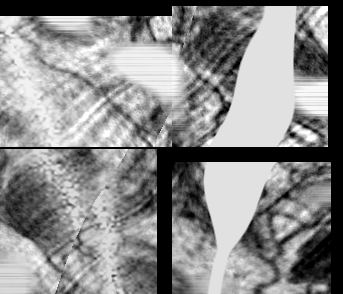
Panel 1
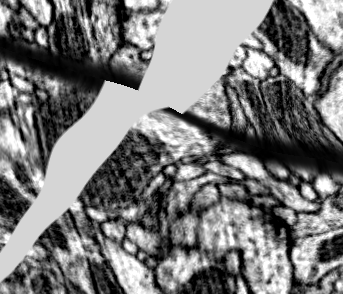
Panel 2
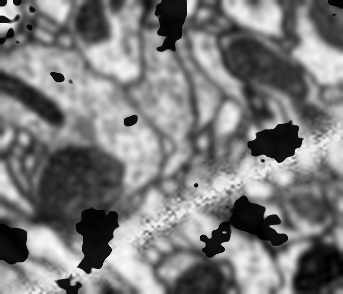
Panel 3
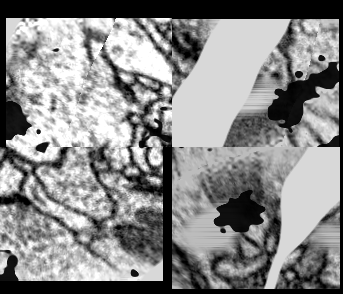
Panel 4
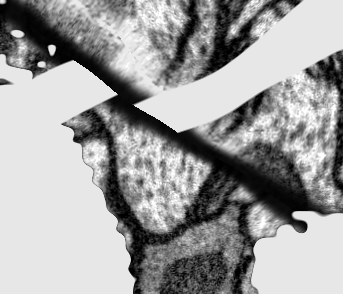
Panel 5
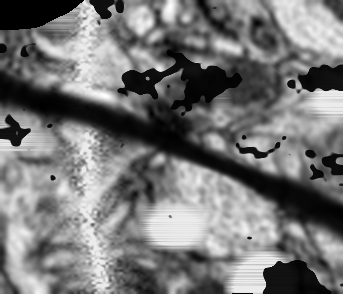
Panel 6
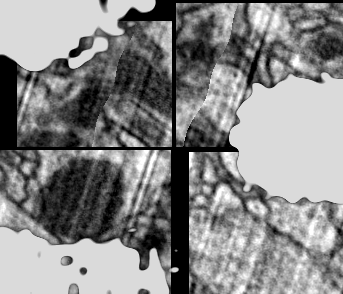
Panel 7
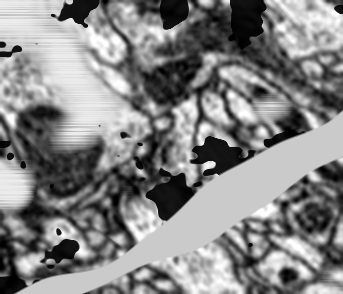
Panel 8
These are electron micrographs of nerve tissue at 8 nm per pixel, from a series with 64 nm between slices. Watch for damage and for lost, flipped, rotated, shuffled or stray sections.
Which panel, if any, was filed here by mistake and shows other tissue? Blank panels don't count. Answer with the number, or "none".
5

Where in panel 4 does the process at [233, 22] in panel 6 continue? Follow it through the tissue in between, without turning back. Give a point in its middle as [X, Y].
[200, 32]

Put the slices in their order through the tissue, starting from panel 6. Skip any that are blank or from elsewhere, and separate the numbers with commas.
6, 4, 8, 7, 1, 3, 2

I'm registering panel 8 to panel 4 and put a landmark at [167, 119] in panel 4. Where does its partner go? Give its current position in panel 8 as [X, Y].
[280, 266]

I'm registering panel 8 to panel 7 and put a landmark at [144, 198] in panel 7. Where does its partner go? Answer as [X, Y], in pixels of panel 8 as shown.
[127, 152]

